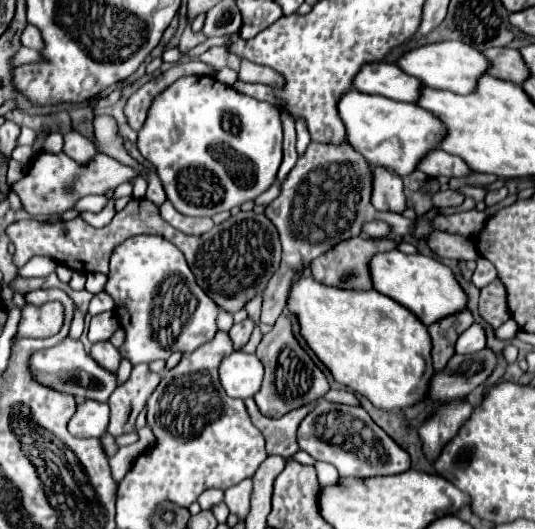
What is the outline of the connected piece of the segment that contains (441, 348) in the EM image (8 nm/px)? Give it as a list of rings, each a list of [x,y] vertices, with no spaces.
[[[460,310],[458,314],[450,314],[430,324],[428,332],[432,338],[432,364],[436,370],[442,370],[446,366],[446,362],[454,354],[454,342],[470,324],[472,324],[470,310]]]

